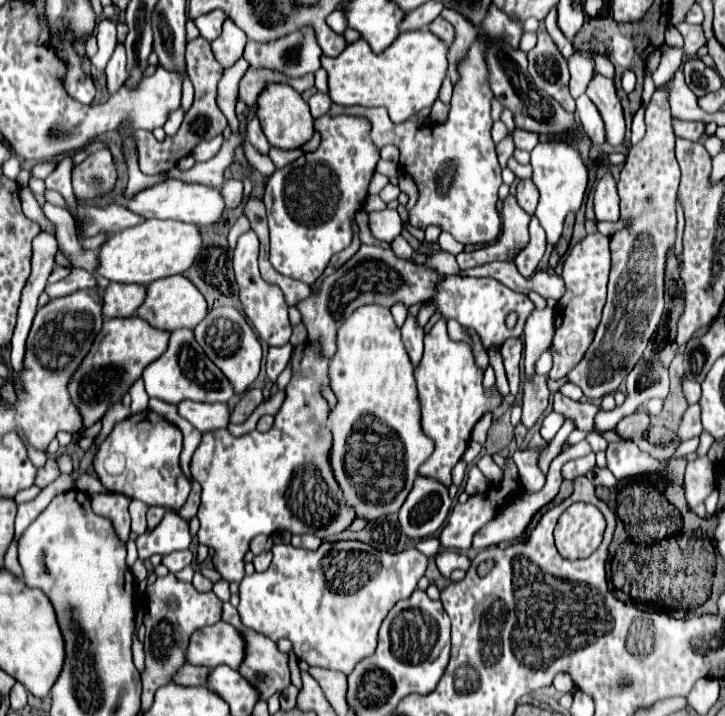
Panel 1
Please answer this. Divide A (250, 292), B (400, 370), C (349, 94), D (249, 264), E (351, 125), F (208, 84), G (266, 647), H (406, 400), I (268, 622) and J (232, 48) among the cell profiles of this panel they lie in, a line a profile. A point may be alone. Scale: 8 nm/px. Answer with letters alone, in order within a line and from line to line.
A D
B H
C
E
F
G
I
J

